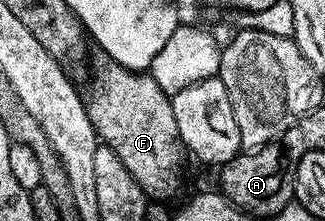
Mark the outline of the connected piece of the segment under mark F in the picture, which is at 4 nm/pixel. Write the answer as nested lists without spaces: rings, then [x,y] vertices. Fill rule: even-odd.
[[[95,54],[94,76],[90,79],[90,92],[85,92],[86,112],[94,126],[94,132],[105,146],[111,147],[124,161],[124,169],[132,173],[132,177],[140,185],[147,197],[154,201],[170,201],[170,198],[182,187],[182,155],[184,148],[178,138],[176,129],[176,113],[172,113],[171,96],[155,81],[150,73],[129,71],[106,55]]]

